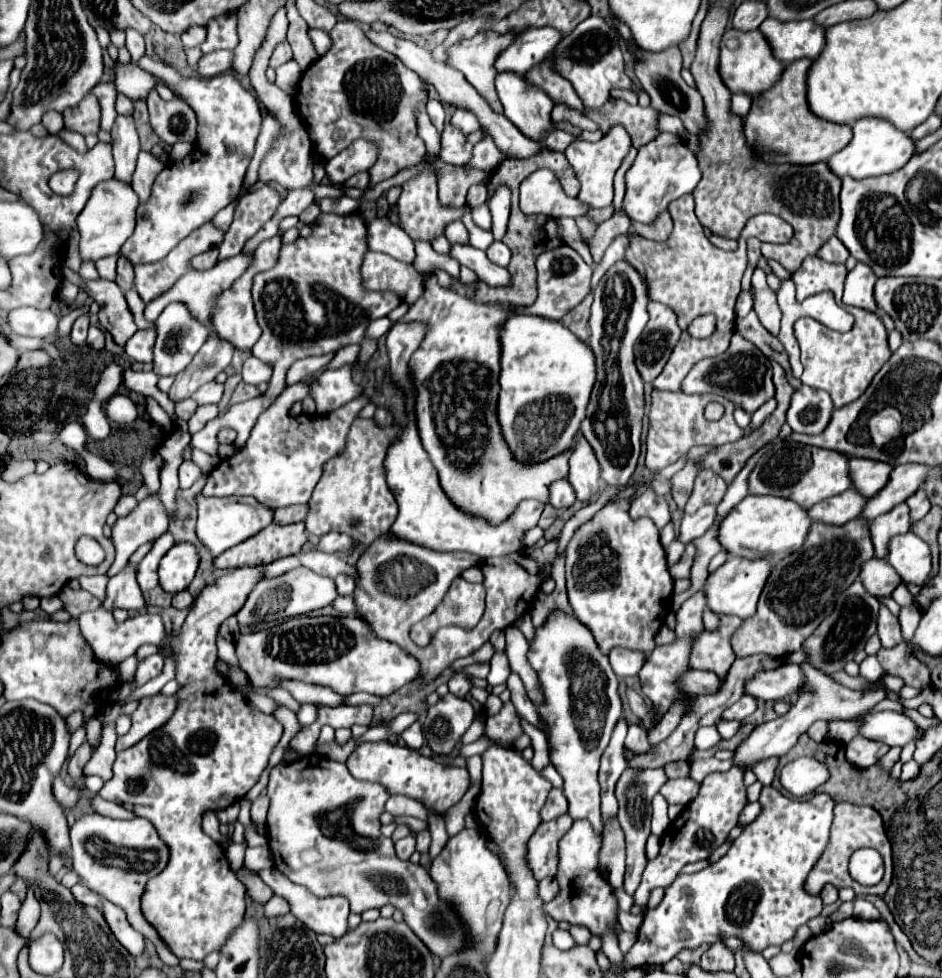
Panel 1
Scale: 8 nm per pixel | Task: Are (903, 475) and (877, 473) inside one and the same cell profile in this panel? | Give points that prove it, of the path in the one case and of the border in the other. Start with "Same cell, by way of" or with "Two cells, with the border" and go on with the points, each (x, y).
Two cells, with the border (867, 499), (875, 496), (875, 493), (882, 491), (883, 485), (887, 484), (888, 478), (890, 478), (890, 474), (893, 472), (893, 467)

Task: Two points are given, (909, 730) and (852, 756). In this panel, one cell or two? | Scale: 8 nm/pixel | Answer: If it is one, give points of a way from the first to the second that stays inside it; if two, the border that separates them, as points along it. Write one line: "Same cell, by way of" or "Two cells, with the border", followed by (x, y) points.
Two cells, with the border (856, 736), (862, 737), (863, 739), (873, 740), (882, 744), (887, 744), (887, 747), (890, 747)

